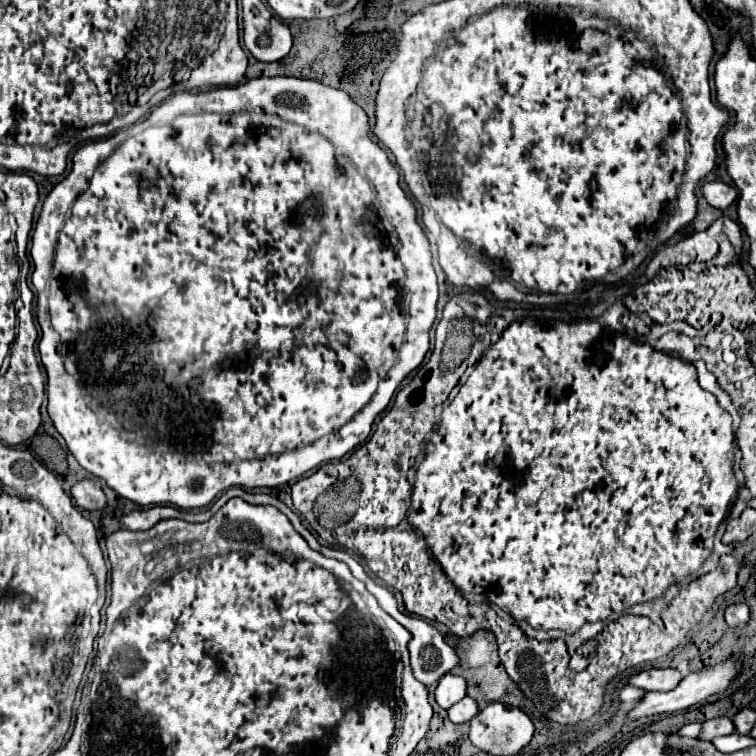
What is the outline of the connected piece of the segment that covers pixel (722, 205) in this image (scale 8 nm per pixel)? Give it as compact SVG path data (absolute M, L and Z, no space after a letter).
M708 181L700 187L700 191L706 197L708 205L712 205L714 209L720 209L720 211L724 211L736 199L736 189L722 181Z

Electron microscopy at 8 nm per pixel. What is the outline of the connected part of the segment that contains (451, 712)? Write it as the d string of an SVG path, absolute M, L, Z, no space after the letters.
M464 697L460 703L448 709L448 717L454 723L468 723L478 713L478 703L472 697Z

